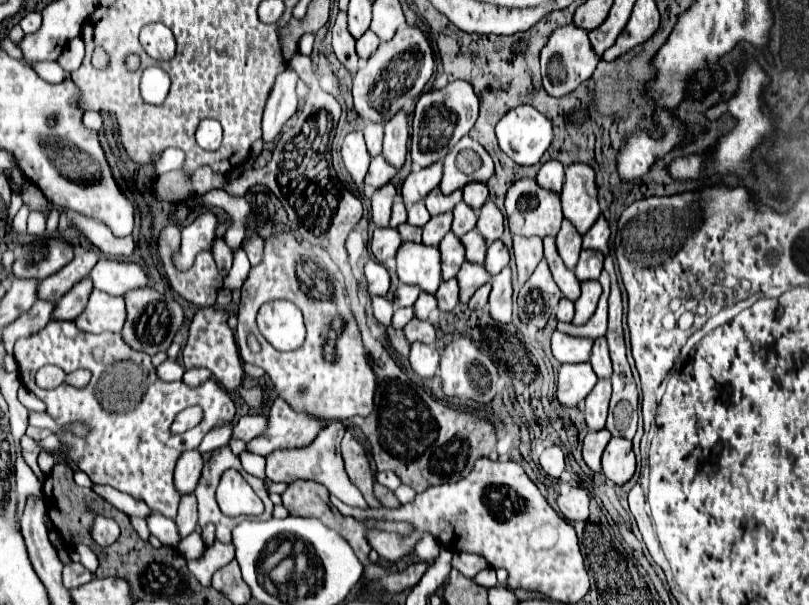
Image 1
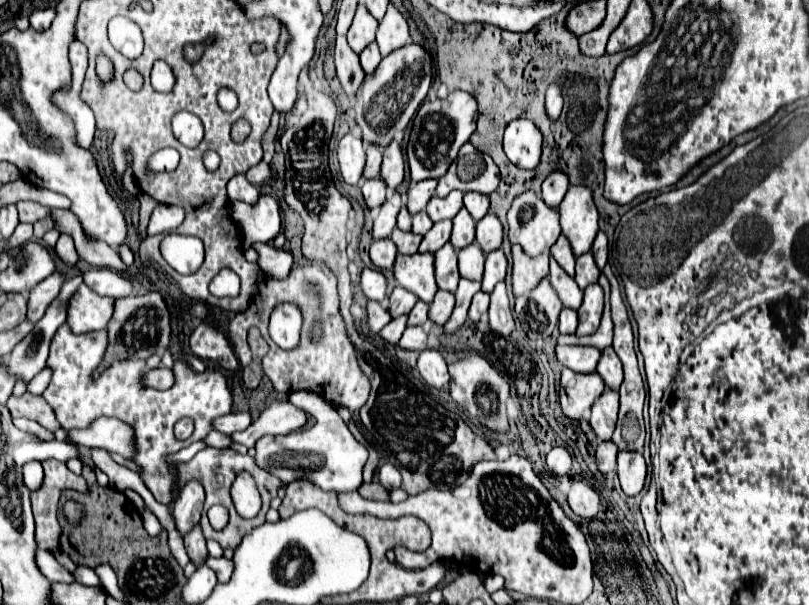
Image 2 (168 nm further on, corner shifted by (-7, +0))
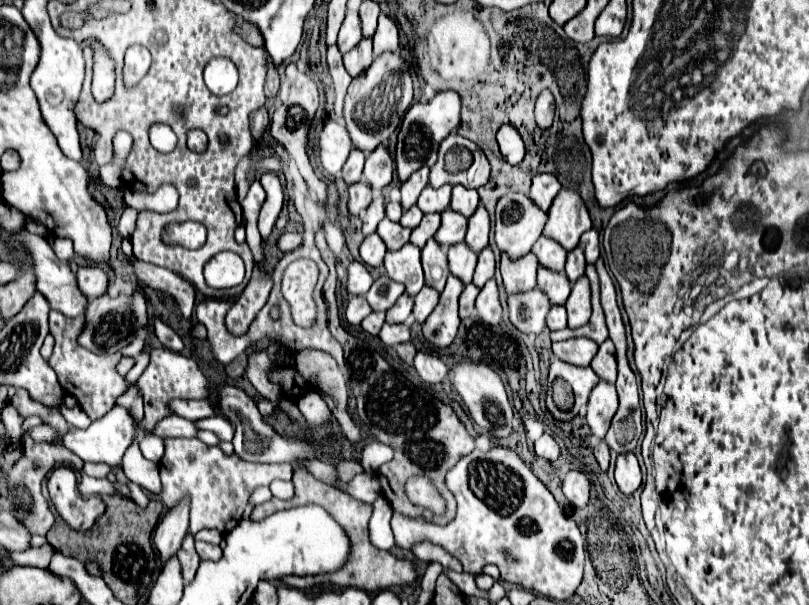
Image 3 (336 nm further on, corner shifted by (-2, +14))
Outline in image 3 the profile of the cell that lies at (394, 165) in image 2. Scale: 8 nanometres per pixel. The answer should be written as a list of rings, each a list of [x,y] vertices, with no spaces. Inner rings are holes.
[[[380,144],[368,158],[366,158],[366,166],[364,166],[364,180],[376,190],[376,188],[384,188],[390,184],[394,174],[394,160],[390,156],[388,146]]]

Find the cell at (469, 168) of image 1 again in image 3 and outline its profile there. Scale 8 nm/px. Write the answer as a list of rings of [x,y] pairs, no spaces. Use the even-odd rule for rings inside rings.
[[[452,132],[450,136],[444,138],[438,150],[438,162],[430,170],[430,184],[434,188],[440,188],[442,184],[462,184],[466,188],[480,188],[488,182],[488,178],[490,178],[490,164],[478,144],[470,142],[458,132]]]

